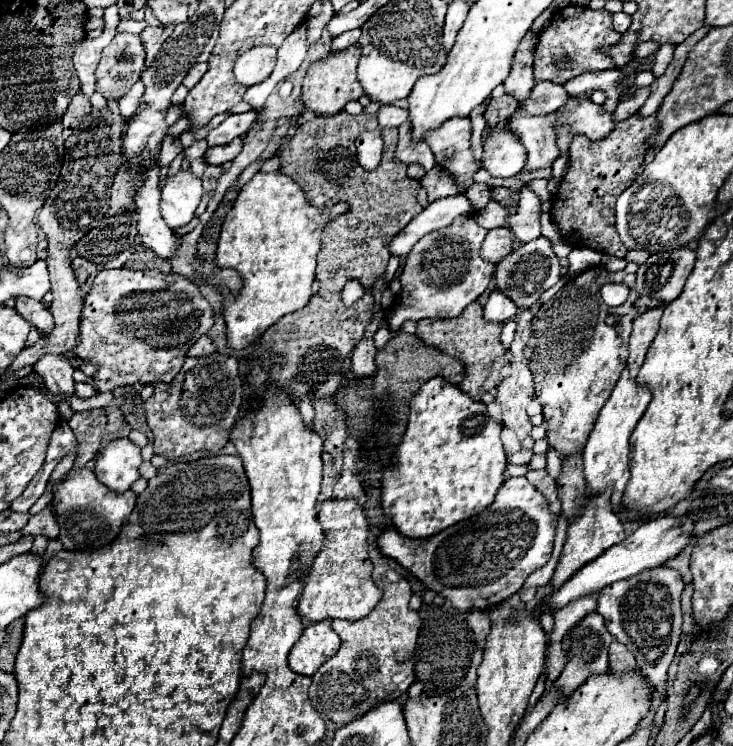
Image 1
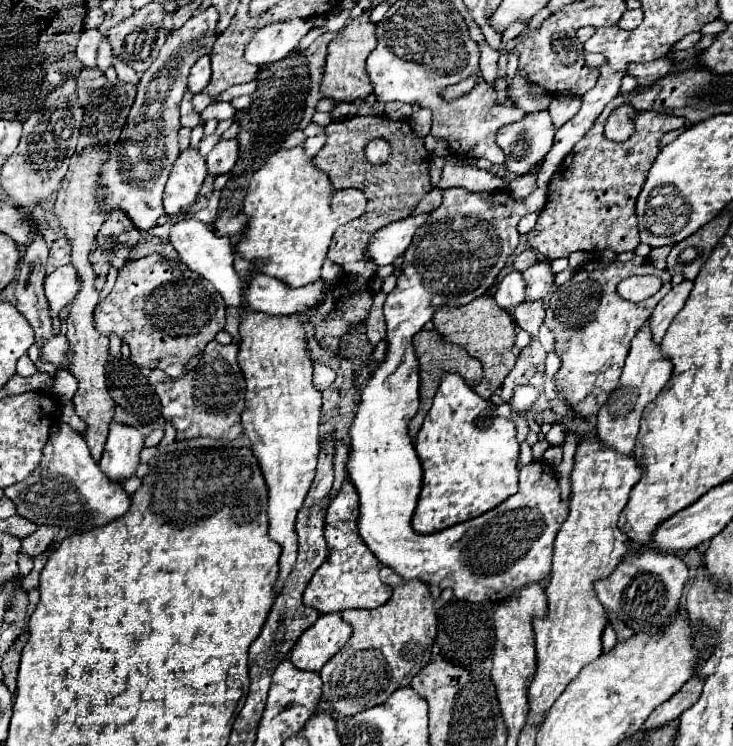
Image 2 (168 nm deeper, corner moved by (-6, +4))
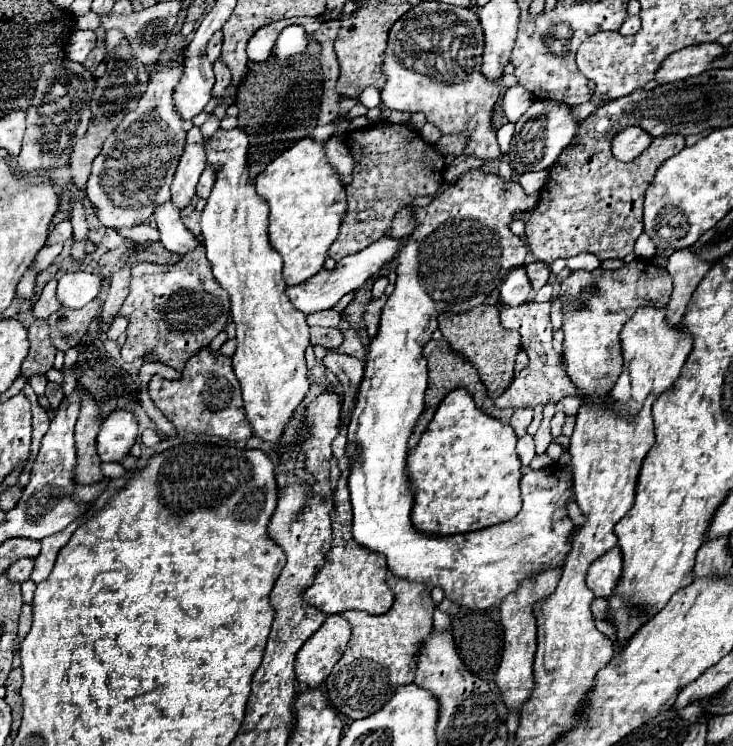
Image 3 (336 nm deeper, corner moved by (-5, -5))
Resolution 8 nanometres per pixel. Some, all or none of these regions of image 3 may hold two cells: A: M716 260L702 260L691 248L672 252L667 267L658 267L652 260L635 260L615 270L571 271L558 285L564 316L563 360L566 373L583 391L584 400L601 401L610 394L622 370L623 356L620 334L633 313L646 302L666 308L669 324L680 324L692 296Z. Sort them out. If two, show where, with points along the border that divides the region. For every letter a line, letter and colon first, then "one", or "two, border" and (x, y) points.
A: two, border (666, 267), (666, 271), (671, 279), (672, 288), (665, 307)

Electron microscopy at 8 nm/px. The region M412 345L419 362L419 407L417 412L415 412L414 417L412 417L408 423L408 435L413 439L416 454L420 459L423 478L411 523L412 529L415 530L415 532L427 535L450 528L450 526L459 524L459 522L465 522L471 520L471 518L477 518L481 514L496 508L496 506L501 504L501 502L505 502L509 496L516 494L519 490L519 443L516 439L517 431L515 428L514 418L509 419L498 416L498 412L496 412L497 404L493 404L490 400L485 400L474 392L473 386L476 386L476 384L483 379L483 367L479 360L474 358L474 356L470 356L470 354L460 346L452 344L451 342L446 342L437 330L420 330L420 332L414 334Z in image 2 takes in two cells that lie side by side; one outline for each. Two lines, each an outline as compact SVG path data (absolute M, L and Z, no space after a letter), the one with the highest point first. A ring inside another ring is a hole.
M420 330L420 332L414 334L412 345L419 362L419 407L408 423L408 435L412 439L416 439L420 427L424 423L424 418L426 418L432 407L433 398L441 382L442 375L444 373L459 374L468 386L473 387L483 379L483 367L482 363L474 356L470 356L466 350L456 344L446 342L437 330Z
M444 373L433 398L424 423L416 439L413 439L416 454L423 471L420 494L412 515L412 529L427 535L440 532L459 522L477 518L496 508L519 490L519 443L516 439L514 418L498 416L497 404L485 400L468 386L461 375Z

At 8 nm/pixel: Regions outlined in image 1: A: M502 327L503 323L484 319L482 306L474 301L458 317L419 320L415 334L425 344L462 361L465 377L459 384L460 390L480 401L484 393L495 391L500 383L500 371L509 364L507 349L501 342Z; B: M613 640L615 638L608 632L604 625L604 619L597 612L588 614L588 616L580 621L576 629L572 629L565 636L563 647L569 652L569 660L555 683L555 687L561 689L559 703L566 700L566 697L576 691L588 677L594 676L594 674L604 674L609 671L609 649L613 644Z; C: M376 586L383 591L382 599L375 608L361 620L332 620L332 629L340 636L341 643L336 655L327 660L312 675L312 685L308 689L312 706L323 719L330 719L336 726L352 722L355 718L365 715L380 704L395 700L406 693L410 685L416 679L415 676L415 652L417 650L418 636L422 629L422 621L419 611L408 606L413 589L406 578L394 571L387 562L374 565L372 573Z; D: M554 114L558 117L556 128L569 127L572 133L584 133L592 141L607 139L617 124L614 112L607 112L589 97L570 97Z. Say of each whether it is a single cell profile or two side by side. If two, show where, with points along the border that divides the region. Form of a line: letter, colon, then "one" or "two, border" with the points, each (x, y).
A: one
B: one
C: one
D: one

